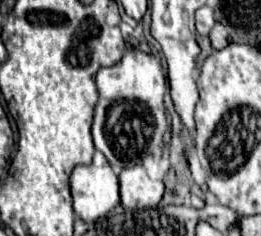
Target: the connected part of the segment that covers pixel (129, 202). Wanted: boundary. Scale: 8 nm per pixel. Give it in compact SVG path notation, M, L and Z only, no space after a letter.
M133 166L119 174L119 192L125 208L153 208L163 198L165 184L151 180L143 166Z

